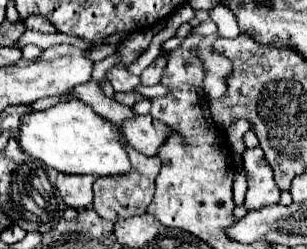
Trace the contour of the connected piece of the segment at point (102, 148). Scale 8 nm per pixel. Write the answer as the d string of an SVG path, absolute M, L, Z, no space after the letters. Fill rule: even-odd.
M80 100L60 102L48 110L32 112L20 124L18 134L20 148L44 162L50 168L66 174L92 174L100 176L120 176L132 170L128 152L124 148L126 138L120 126L104 120L104 116L96 114L88 104Z

